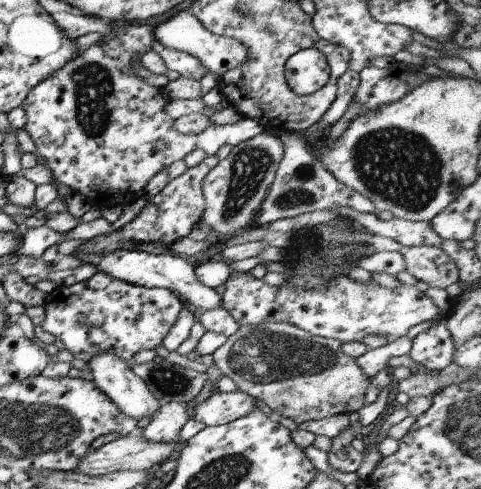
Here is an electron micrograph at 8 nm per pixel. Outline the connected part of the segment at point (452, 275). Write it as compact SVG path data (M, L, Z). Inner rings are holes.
M435 244L401 247L399 254L405 261L406 271L427 287L444 289L449 284L459 282L455 263Z

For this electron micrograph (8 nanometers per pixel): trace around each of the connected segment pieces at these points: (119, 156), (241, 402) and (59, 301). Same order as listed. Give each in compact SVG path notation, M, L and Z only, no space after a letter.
M120 23L113 28L112 35L101 36L99 42L90 45L68 60L61 68L53 71L45 80L38 82L21 101L25 115L23 129L35 145L35 150L45 159L46 166L57 183L79 193L89 204L99 210L117 206L124 207L137 196L142 195L143 187L161 168L175 160L181 160L194 148L201 148L207 155L215 155L224 144L236 145L265 130L256 120L241 118L228 125L211 122L198 135L182 135L172 125L165 113L166 95L162 89L150 86L133 71L131 62L139 59L149 50L157 53L169 71L176 71L184 78L199 81L207 72L197 58L185 52L165 48L152 35L152 27L144 24Z
M240 391L213 392L198 406L190 406L190 416L206 427L224 425L257 409L256 398Z
M97 271L83 282L68 287L59 285L47 294L43 307L44 319L39 326L56 338L60 348L66 348L73 358L78 358L81 362L86 363L94 354L103 351L112 352L121 360L130 362L135 352L149 350L160 344L183 306L169 289L140 287Z

